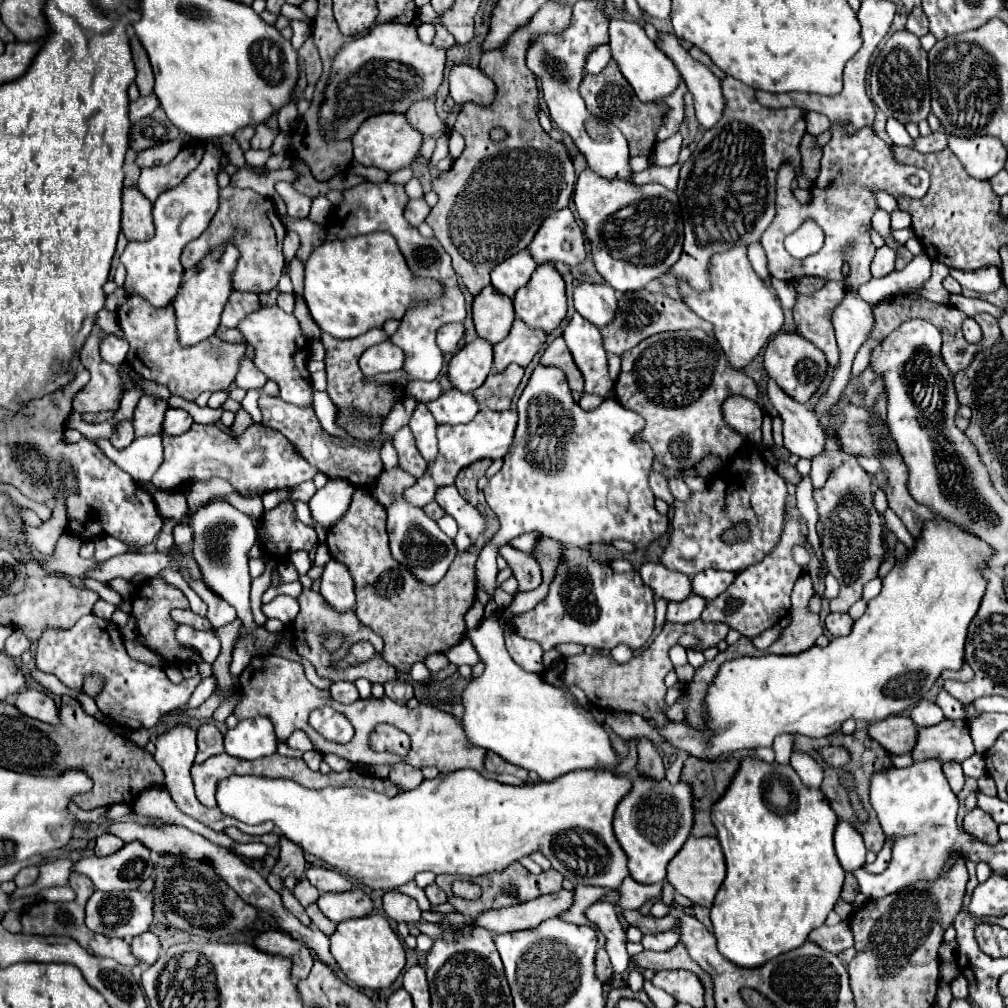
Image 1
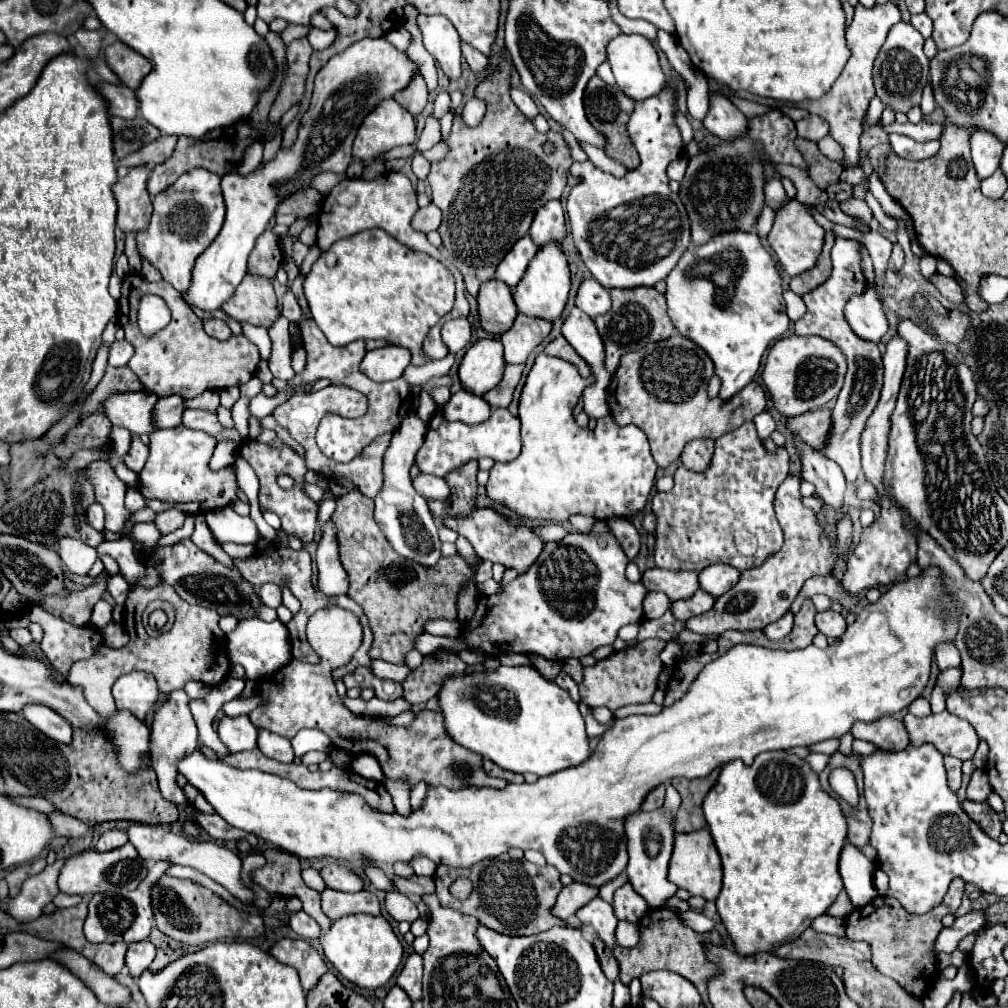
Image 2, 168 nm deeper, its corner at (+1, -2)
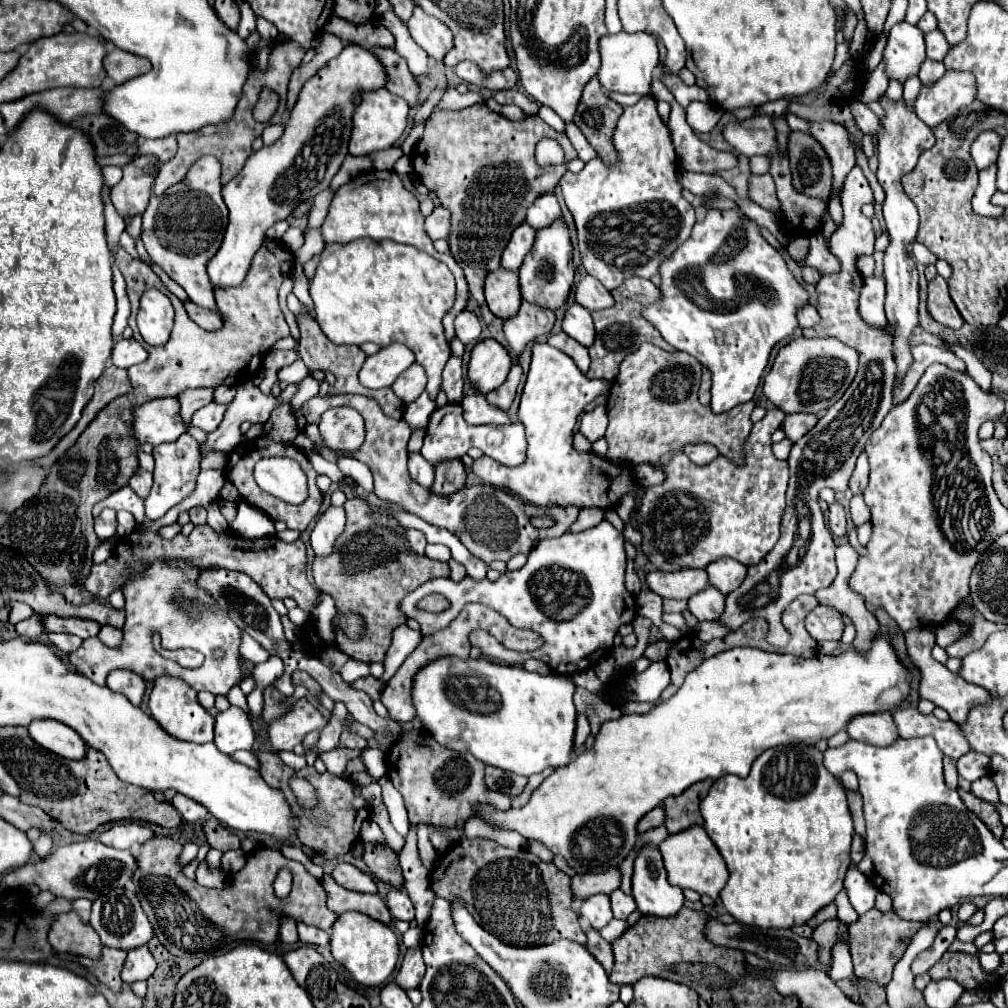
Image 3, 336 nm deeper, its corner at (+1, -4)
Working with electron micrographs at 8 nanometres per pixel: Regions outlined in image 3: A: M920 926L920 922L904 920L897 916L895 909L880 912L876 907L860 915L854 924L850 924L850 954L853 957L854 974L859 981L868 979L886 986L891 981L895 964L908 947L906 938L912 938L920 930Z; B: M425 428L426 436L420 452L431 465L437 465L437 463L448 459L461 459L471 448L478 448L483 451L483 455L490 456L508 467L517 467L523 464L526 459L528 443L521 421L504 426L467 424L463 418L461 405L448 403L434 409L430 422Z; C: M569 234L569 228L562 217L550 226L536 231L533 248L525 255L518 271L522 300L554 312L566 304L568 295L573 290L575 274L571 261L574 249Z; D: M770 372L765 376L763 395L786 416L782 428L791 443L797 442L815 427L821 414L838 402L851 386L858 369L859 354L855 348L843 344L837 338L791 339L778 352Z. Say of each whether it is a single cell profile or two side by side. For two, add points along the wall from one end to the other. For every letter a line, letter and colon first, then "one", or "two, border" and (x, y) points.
A: one
B: one
C: one
D: two, border (786, 414), (810, 412), (818, 416)

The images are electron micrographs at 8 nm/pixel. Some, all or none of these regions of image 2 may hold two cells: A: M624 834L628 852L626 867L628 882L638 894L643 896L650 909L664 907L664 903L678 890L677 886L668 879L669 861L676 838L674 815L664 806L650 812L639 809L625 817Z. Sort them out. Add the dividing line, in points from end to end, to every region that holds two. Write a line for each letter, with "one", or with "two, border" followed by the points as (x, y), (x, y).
A: one

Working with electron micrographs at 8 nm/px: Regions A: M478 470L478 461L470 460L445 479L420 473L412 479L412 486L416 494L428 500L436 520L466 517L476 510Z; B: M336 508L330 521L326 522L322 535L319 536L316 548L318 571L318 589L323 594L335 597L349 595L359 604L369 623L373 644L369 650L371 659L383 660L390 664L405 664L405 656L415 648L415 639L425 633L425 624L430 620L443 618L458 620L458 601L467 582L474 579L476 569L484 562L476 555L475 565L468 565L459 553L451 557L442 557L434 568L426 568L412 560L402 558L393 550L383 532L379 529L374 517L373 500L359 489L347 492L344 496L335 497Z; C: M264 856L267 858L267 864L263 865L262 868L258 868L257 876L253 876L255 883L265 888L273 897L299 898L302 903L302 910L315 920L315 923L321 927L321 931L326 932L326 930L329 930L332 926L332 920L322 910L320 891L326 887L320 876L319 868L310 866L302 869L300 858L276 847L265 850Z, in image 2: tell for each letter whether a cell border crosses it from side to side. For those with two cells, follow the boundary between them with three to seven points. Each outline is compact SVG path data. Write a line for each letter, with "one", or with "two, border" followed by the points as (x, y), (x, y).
A: two, border (445, 479), (449, 487), (447, 497), (442, 500), (432, 498), (428, 501)
B: two, border (330, 521), (333, 522), (335, 528), (339, 561), (348, 578), (347, 594)
C: two, border (302, 869), (301, 877), (304, 883), (319, 891)

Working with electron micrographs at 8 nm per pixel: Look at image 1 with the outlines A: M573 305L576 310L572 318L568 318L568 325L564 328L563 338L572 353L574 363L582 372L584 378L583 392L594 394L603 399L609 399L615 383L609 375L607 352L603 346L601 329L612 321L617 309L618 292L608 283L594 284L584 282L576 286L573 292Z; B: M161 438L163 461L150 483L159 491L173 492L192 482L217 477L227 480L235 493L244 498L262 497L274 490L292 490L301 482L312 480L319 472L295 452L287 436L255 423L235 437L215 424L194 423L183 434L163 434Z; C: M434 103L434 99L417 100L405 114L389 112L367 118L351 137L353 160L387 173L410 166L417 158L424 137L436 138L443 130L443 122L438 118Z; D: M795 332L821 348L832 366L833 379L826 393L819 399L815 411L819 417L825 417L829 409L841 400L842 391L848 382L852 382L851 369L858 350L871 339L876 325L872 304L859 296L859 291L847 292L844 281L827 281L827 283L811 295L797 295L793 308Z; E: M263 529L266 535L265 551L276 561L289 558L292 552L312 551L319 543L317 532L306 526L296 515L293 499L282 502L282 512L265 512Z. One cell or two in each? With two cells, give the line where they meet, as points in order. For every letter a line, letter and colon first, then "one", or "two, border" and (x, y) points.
A: two, border (576, 312), (589, 321), (601, 328)
B: one
C: two, border (405, 114), (407, 121), (424, 136)
D: two, border (847, 293), (832, 311), (830, 319), (839, 350), (839, 361), (833, 368)
E: one

